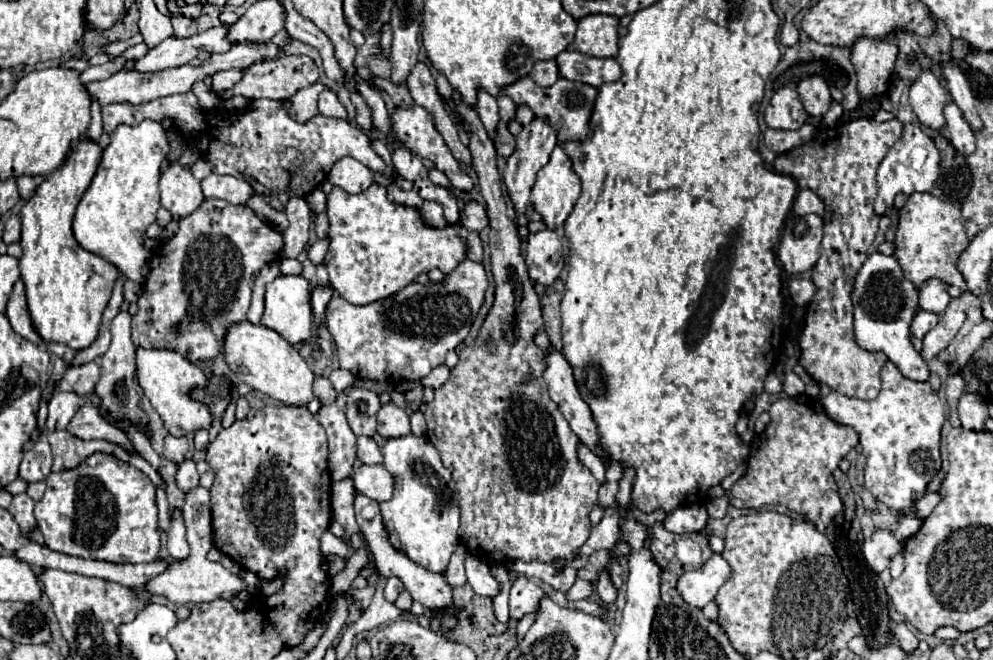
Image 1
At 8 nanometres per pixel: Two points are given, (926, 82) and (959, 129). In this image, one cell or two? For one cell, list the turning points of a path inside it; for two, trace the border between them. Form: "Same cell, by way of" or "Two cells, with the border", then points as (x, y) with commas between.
Two cells, with the border (943, 130), (945, 127), (945, 116), (943, 113), (943, 109), (944, 106), (950, 100)

